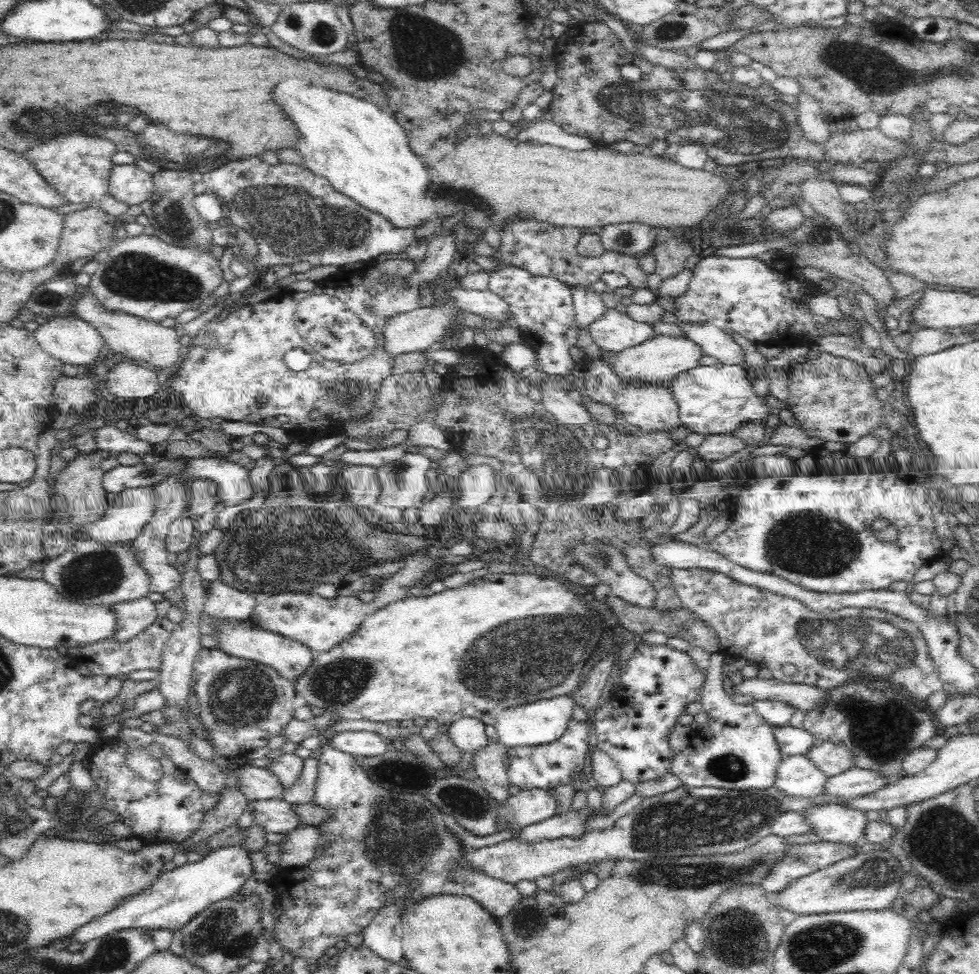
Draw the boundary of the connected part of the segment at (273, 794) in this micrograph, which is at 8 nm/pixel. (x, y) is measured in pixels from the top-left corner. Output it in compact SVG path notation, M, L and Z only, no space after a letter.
M250 764L236 768L239 774L238 789L246 795L246 800L272 800L284 796L280 780L265 768L255 768Z

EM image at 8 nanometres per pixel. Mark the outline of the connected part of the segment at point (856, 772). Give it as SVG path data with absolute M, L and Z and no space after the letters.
M853 767L826 780L824 793L850 800L876 792L890 781L886 776L881 776L873 771Z

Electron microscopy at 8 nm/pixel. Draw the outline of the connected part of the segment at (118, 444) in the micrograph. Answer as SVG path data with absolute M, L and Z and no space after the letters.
M114 423L99 428L94 438L96 446L100 450L113 453L130 452L136 456L143 457L153 448L150 442L142 441L128 432L118 430Z

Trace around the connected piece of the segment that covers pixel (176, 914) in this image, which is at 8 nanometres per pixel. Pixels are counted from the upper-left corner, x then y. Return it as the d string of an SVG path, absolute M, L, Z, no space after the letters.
M233 845L213 849L202 860L194 863L185 863L170 871L163 872L150 888L128 896L113 912L100 916L82 928L74 930L64 939L74 939L86 944L91 940L108 936L110 932L128 930L128 928L147 928L150 931L164 929L180 931L194 916L201 914L212 904L234 898L246 880L252 878L252 863L249 853L242 845Z

